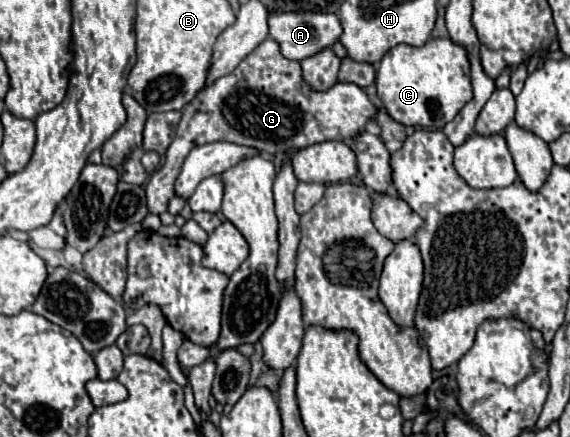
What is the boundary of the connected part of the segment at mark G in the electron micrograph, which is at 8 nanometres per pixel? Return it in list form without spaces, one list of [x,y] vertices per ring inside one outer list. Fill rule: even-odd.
[[[266,38],[258,48],[254,48],[238,64],[238,68],[232,74],[216,80],[212,86],[202,90],[184,108],[182,122],[178,126],[176,138],[174,138],[174,142],[170,144],[170,148],[166,152],[166,164],[160,170],[156,170],[150,176],[148,184],[146,184],[148,212],[156,214],[156,216],[166,212],[170,198],[174,198],[174,180],[178,178],[178,172],[182,168],[182,162],[184,162],[186,154],[194,146],[202,146],[202,144],[208,144],[208,142],[224,140],[224,142],[234,142],[234,144],[240,144],[240,146],[256,148],[256,150],[268,152],[268,154],[284,154],[284,152],[306,148],[310,144],[326,142],[326,140],[350,142],[364,130],[366,120],[370,120],[374,114],[376,114],[376,106],[368,100],[366,92],[360,86],[352,84],[352,82],[336,82],[328,90],[312,90],[302,78],[300,62],[284,58],[282,52],[278,50],[278,42],[274,42],[272,38]]]

